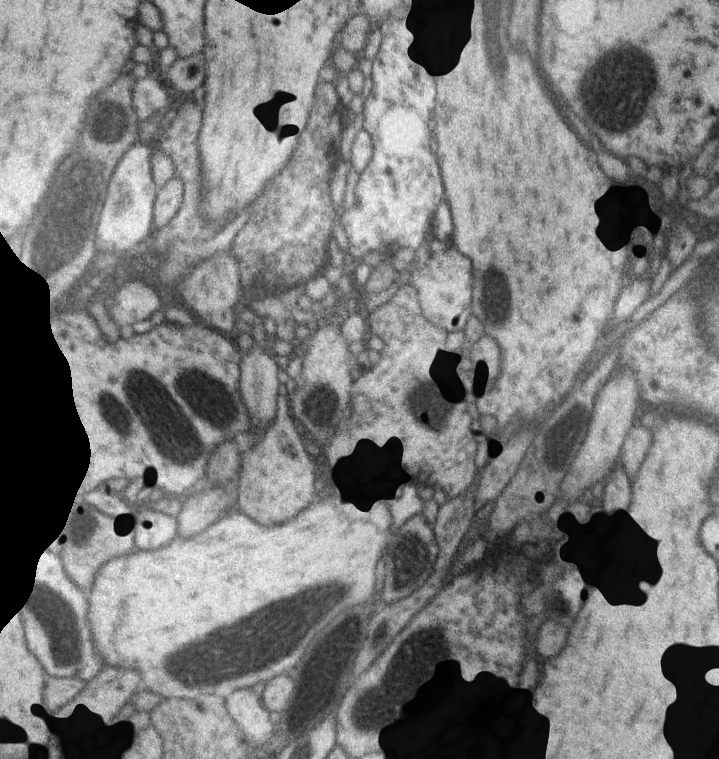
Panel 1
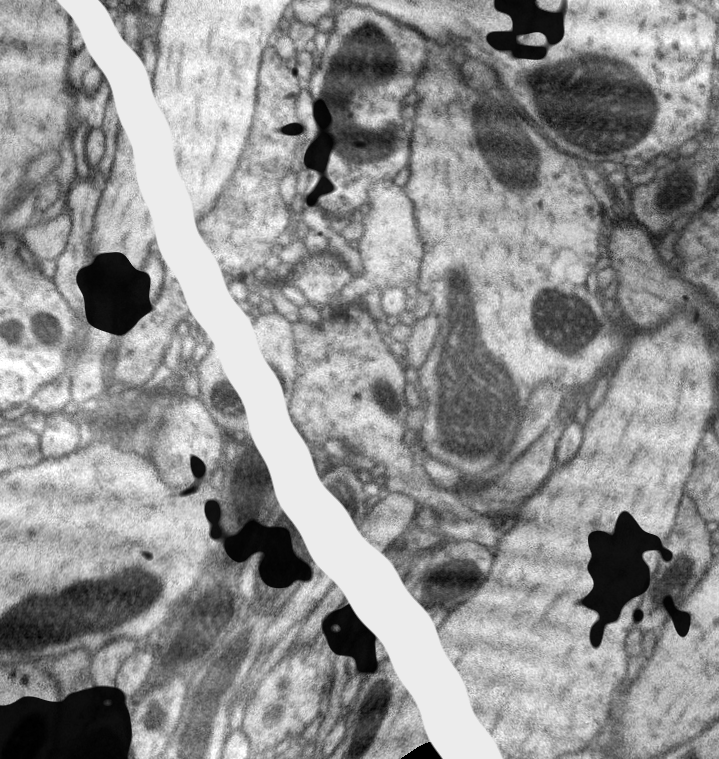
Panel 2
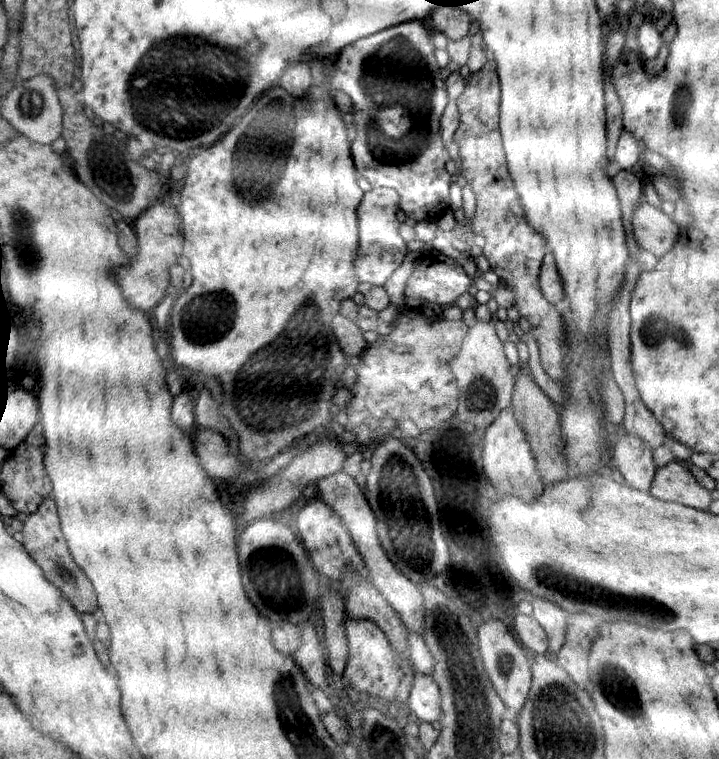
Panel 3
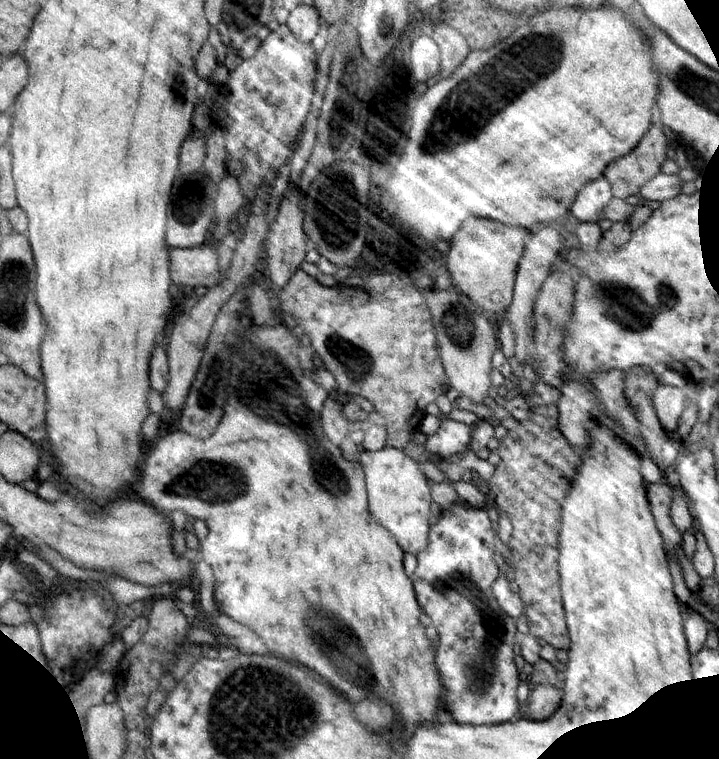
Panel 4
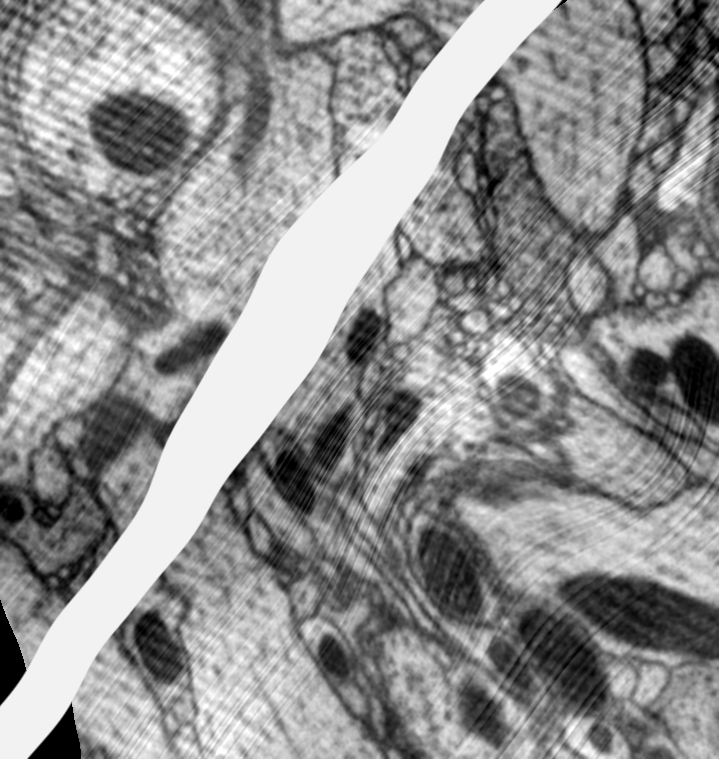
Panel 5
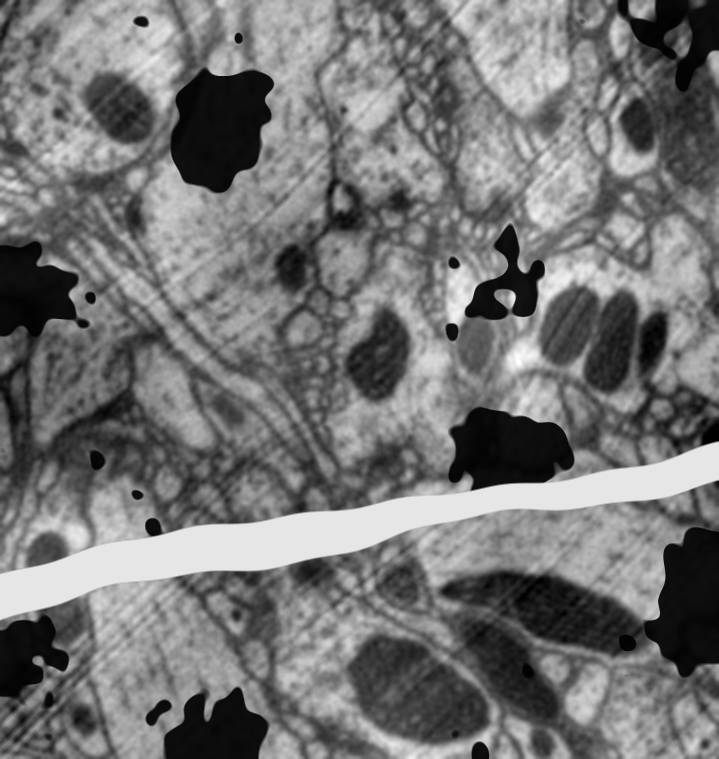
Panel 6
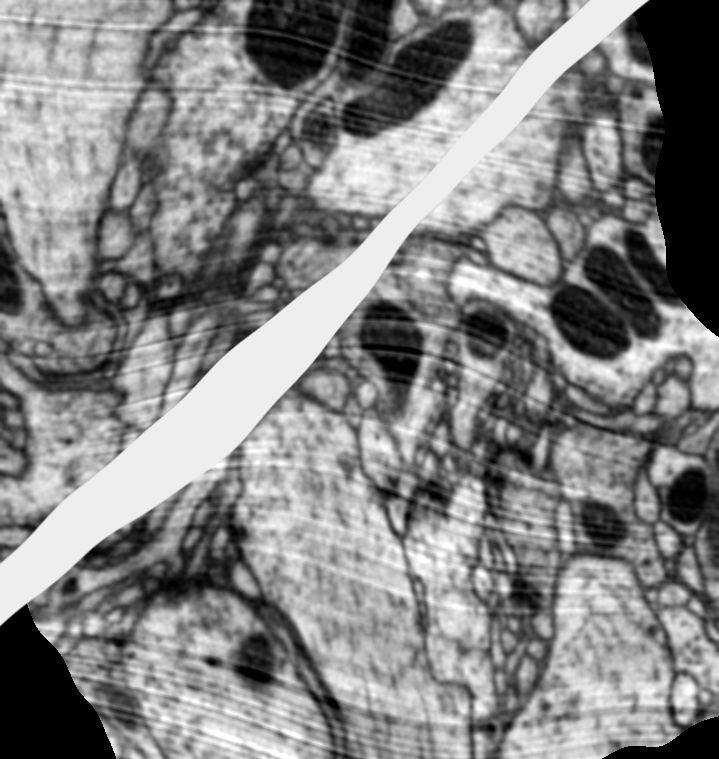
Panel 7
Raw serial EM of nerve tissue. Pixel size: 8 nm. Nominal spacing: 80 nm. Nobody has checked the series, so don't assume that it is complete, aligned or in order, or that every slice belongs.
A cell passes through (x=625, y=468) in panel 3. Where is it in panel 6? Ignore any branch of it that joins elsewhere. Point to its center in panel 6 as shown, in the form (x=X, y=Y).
(x=660, y=455)

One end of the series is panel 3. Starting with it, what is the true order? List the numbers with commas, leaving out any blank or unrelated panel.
3, 2, 4, 5, 1, 6, 7

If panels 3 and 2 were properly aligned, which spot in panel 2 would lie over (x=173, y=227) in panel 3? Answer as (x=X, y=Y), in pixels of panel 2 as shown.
(x=608, y=236)

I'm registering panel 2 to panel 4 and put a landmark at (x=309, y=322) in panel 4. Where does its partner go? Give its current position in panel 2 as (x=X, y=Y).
(x=403, y=443)

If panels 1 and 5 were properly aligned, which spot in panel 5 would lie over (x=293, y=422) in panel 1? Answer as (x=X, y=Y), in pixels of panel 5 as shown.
(x=560, y=394)

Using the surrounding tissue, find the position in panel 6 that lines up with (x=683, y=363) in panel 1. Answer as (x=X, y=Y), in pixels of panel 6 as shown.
(x=85, y=355)

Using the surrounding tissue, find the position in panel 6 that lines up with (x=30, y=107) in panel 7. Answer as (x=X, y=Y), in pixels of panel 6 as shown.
(x=153, y=690)

